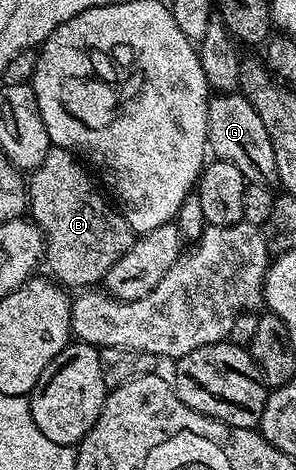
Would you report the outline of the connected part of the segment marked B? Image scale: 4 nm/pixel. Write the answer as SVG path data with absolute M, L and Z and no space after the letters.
M50 146L43 161L28 176L27 211L32 222L37 224L41 234L45 236L43 259L46 264L49 262L48 274L66 288L89 289L100 284L104 280L107 269L111 269L111 265L115 265L115 261L119 261L119 257L123 257L123 253L131 249L135 236L125 218L112 206L109 208L105 204L104 197L97 192L98 184L94 176L92 174L89 176L77 164L77 159L78 156L66 148Z

